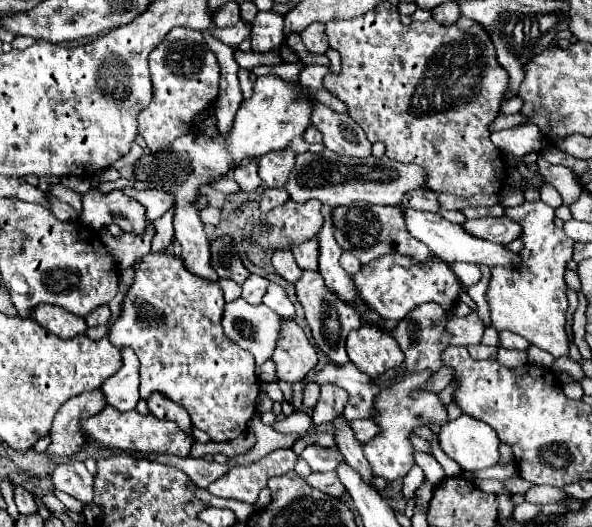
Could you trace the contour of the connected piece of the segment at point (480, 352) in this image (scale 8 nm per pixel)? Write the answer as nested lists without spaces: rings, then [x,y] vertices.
[[[471,344],[467,346],[471,358],[475,360],[487,360],[487,358],[495,358],[497,356],[497,348],[495,346],[485,346],[485,344]]]

